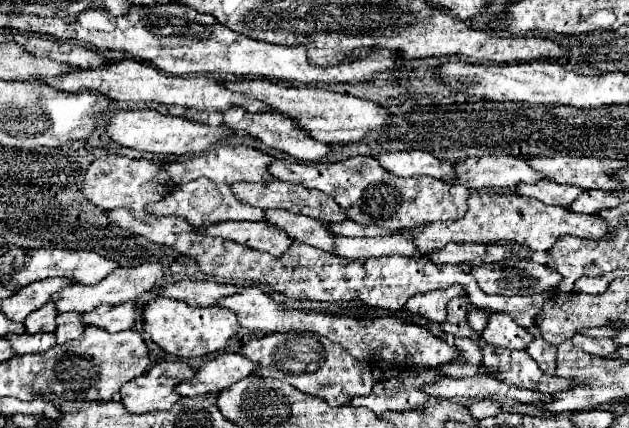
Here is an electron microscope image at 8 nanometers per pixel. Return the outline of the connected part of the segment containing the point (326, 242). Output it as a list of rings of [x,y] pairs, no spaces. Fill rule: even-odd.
[[[264,210],[264,212],[266,212],[266,222],[286,232],[292,240],[304,242],[314,248],[322,248],[326,252],[334,248],[334,234],[330,234],[324,222],[302,214],[292,214],[288,210]]]

